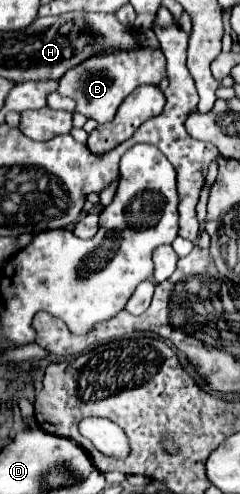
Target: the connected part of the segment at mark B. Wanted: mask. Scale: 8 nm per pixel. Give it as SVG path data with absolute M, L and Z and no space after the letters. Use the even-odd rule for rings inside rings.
M140 48L140 50L124 50L124 52L104 52L102 56L94 56L84 64L66 72L60 80L58 92L62 96L70 96L76 100L76 112L86 118L96 120L98 124L106 124L114 118L122 100L142 84L160 84L166 76L166 58L160 50Z

